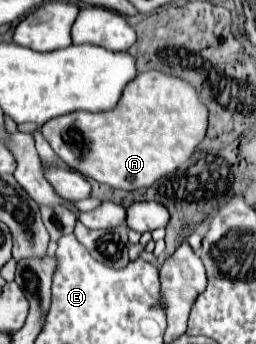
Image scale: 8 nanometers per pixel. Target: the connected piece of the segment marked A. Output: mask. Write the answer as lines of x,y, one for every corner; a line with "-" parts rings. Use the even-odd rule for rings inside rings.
149,70
141,72
127,84
117,108
107,112
71,112
53,118
41,126
41,134
51,144
55,154
79,174
117,190
139,190
155,184
159,178
163,178
163,174
171,174
171,170
177,170
183,166
183,162
191,160
191,154
195,154
195,148
207,136
207,126
209,110
195,86
177,76

